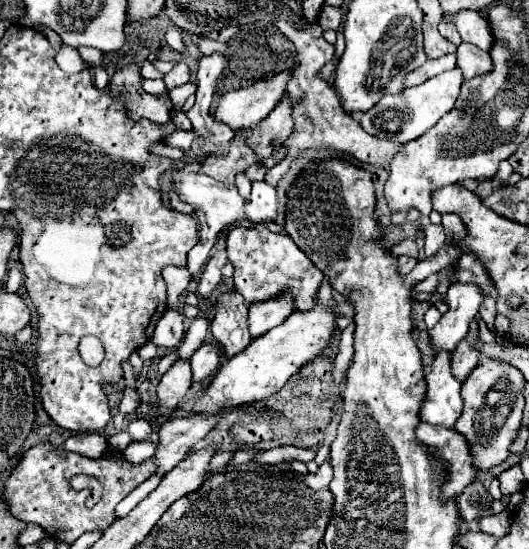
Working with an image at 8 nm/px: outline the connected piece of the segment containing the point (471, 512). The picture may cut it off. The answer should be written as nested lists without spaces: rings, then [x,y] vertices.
[[[482,479],[472,481],[462,495],[458,497],[458,507],[460,507],[460,515],[464,521],[474,521],[478,517],[484,517],[490,513],[490,505],[492,505],[492,495],[488,493],[486,485],[482,483]]]

